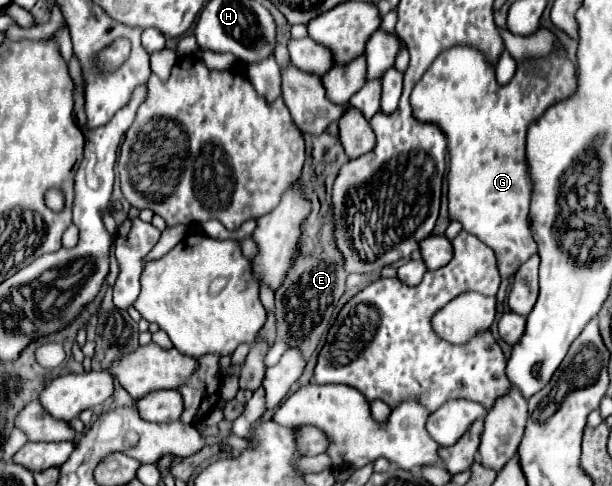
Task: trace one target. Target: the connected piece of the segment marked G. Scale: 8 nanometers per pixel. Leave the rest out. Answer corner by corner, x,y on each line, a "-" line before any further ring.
458,44
450,50
440,52
432,66
424,72
410,94
410,104
414,118
420,122
436,124
442,128
448,142
448,216
458,220
462,228
490,246
498,260
498,270
502,278
512,276
524,260
536,252
536,242
530,232
528,204
532,198
532,182
526,166
526,130
528,124
544,112
544,108
568,98
576,88
574,64
566,50
556,50
548,56
524,58
516,66
516,74
508,84
498,84
492,64
484,60
478,48

